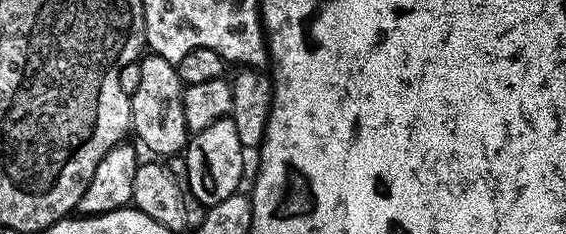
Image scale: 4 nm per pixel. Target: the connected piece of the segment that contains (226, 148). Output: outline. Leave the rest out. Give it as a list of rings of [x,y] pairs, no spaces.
[[[231,116],[218,119],[218,123],[210,123],[206,131],[191,134],[182,156],[188,172],[186,189],[191,200],[198,201],[205,207],[217,205],[222,203],[222,199],[230,199],[230,195],[241,188],[246,150],[242,139],[238,139],[238,130],[234,128]]]

